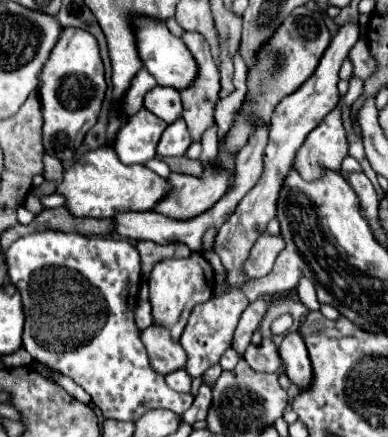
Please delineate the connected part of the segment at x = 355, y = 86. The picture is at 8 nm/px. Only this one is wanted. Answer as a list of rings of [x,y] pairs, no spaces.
[[[352,77],[352,79],[350,79],[350,89],[348,89],[348,93],[342,97],[342,101],[348,103],[348,105],[352,105],[352,103],[360,97],[360,93],[362,93],[362,81],[356,79],[356,77]]]

